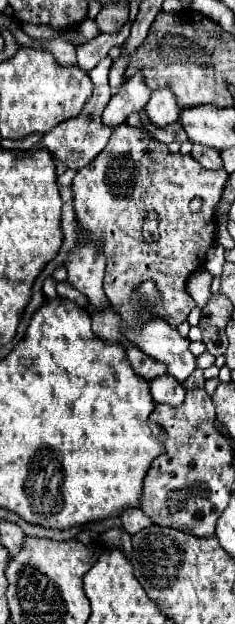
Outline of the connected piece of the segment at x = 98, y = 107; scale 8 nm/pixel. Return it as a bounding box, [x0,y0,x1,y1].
[37,57,113,169]

